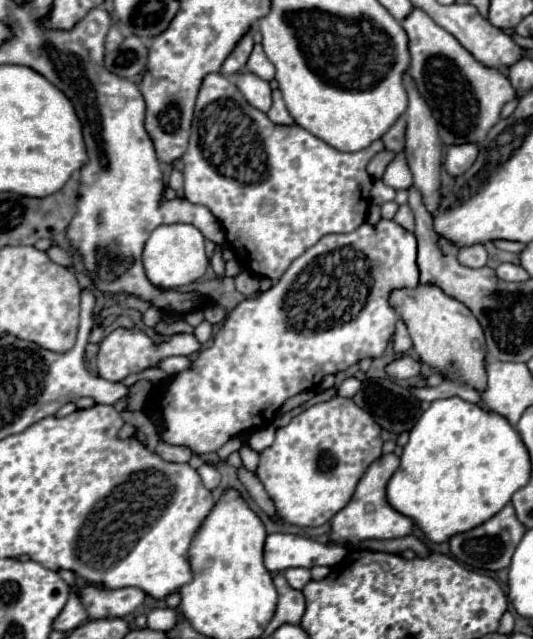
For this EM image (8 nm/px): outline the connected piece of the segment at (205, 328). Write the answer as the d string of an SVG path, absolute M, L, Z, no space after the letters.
M203 320L203 322L195 328L195 332L193 332L193 336L195 336L201 344L207 344L209 338L211 338L211 334L213 334L213 324L207 322L207 320Z

